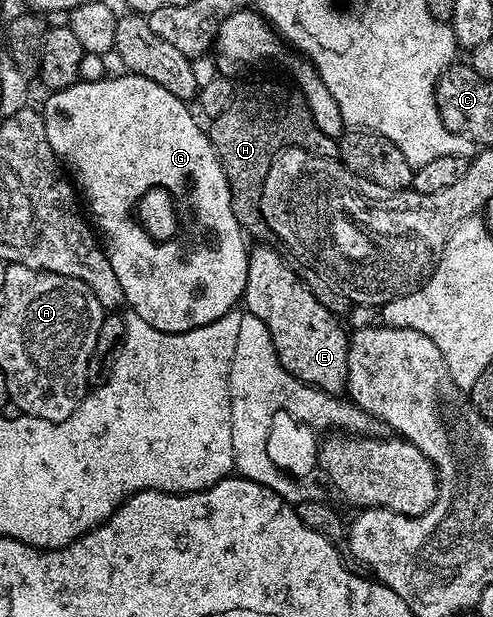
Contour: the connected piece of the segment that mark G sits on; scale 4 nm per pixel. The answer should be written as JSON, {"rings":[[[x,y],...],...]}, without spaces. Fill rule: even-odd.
{"rings":[[[127,72],[126,77],[108,75],[102,81],[77,81],[66,89],[55,89],[49,94],[46,106],[41,106],[42,122],[48,135],[48,143],[58,156],[59,162],[68,170],[81,200],[90,208],[89,216],[94,216],[93,224],[104,242],[104,252],[108,263],[112,263],[112,271],[116,271],[116,279],[120,279],[122,296],[125,304],[144,323],[156,327],[156,331],[165,333],[187,333],[196,327],[204,327],[235,308],[234,305],[243,300],[248,283],[248,241],[242,232],[240,223],[236,223],[236,215],[232,215],[232,199],[228,179],[222,170],[220,159],[210,142],[210,134],[198,126],[199,118],[192,112],[191,106],[180,100],[172,91],[164,91],[160,83],[152,83],[152,79],[138,77]]]}

